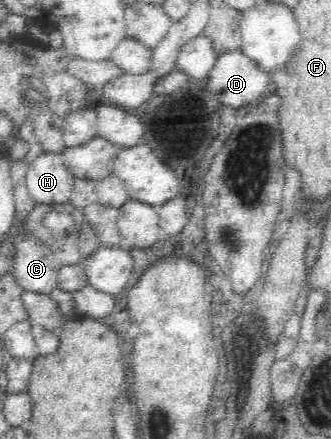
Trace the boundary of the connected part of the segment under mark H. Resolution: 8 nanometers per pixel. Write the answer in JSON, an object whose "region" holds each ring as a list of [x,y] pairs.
{"region":[[[37,152],[35,158],[26,163],[25,188],[36,205],[60,205],[68,202],[74,178],[63,166],[61,154]]]}

